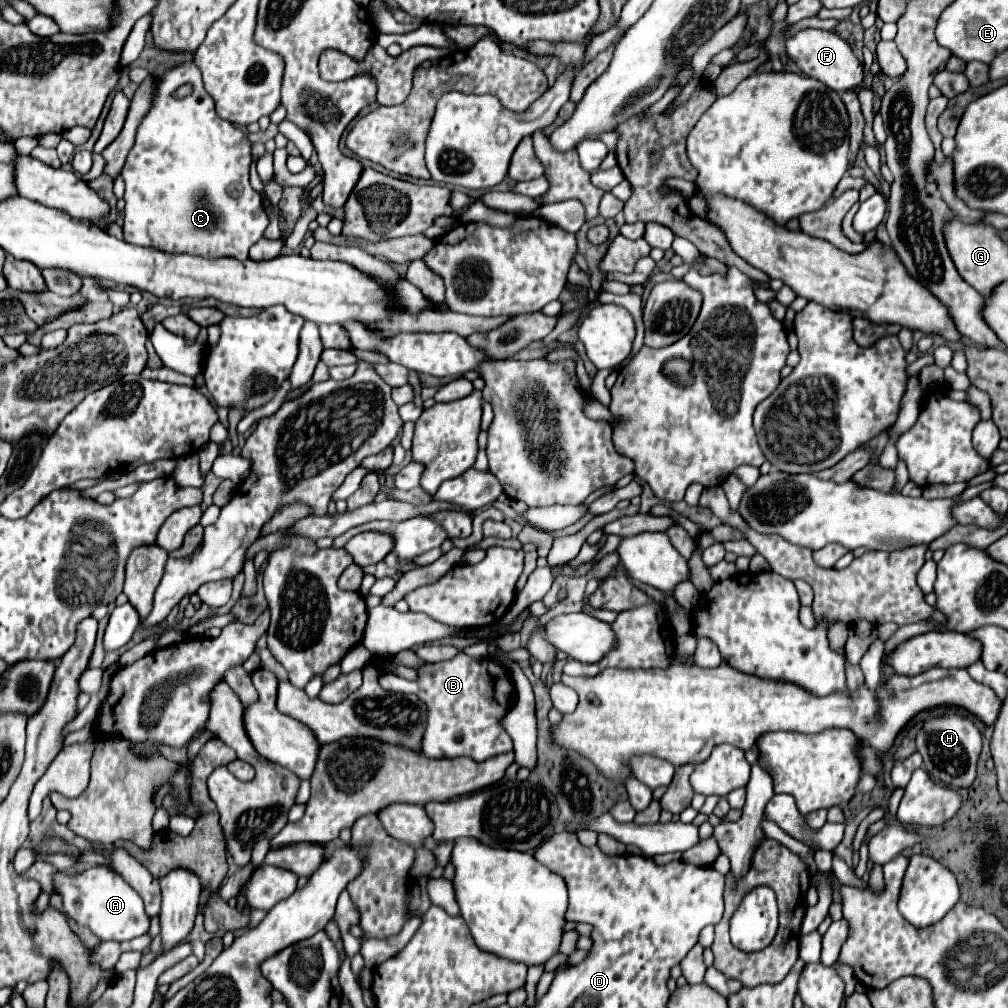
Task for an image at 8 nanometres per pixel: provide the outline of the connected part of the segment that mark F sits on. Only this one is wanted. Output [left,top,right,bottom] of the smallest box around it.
[785,28,863,92]

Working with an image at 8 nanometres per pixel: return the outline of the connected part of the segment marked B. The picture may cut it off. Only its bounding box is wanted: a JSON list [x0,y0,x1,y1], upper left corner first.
[379,652,513,762]

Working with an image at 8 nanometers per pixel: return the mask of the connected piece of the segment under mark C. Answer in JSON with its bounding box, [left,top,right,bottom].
[123,62,269,260]

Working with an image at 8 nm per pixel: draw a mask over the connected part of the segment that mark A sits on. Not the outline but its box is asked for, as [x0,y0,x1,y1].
[53,868,149,942]

